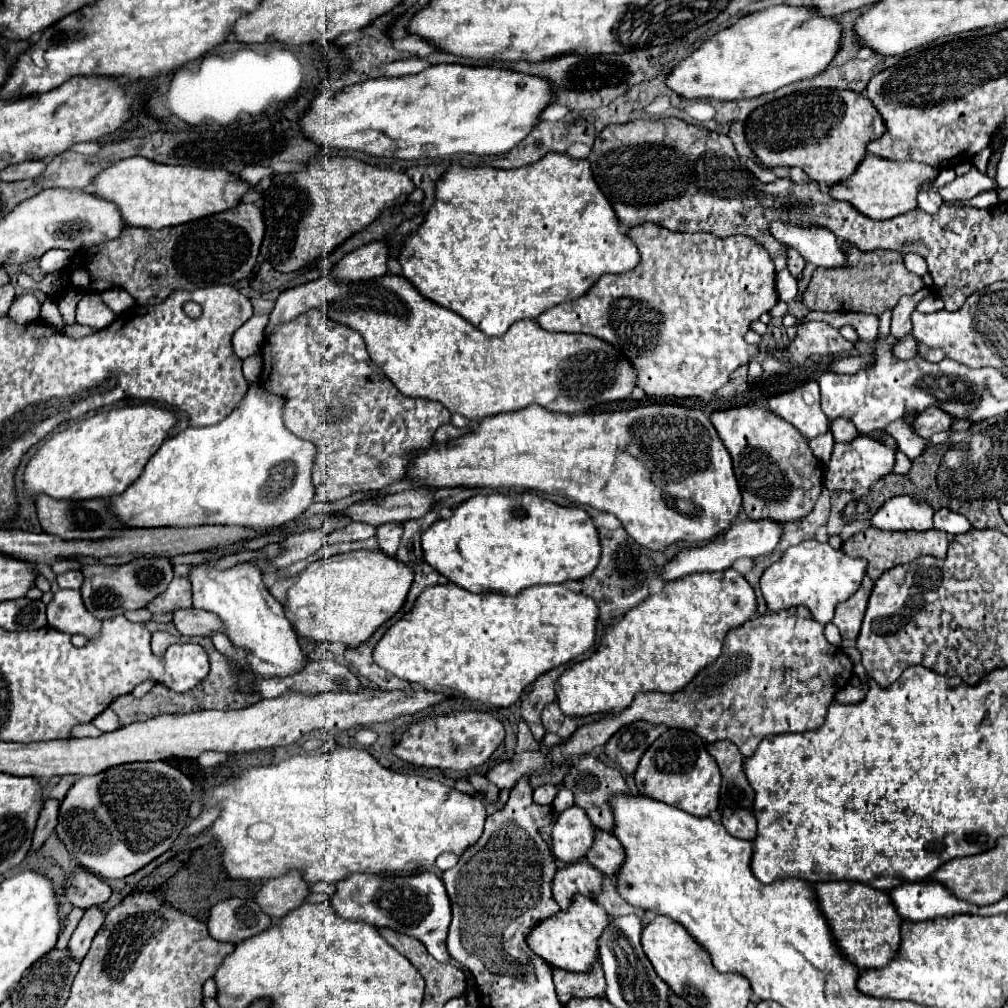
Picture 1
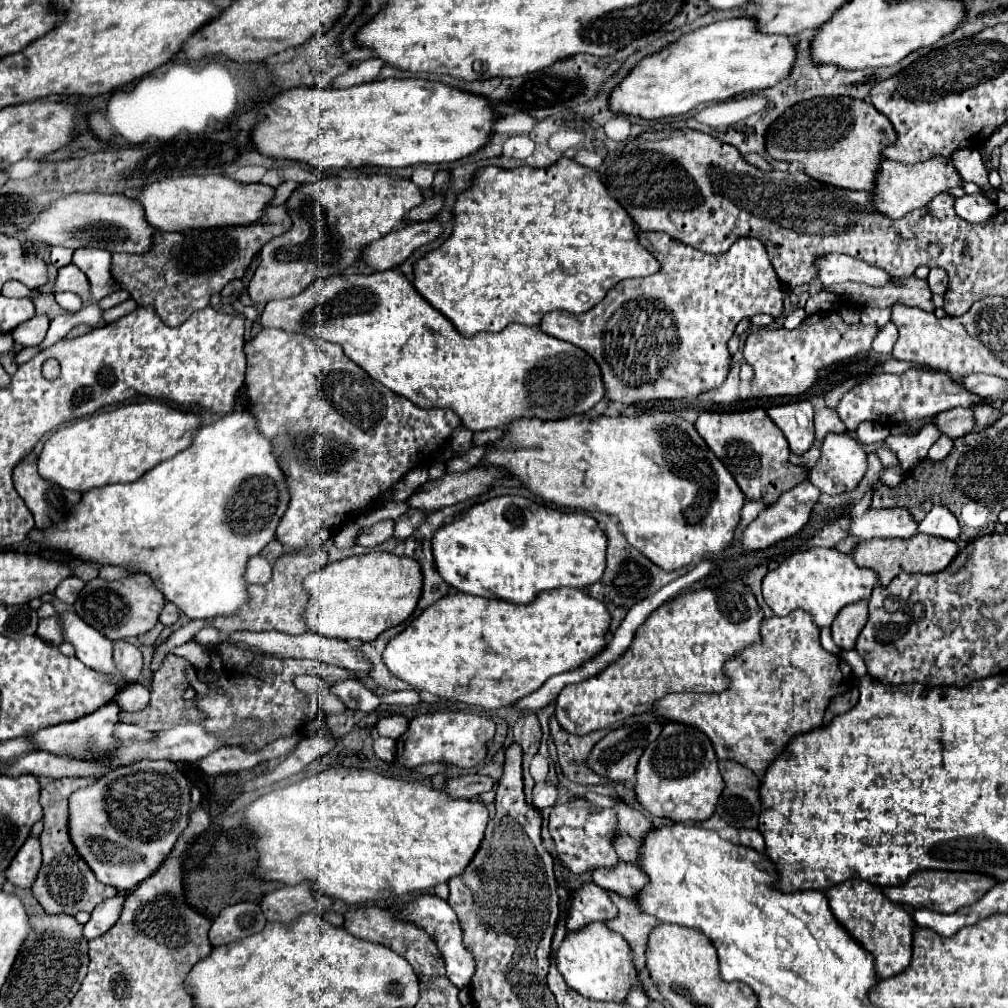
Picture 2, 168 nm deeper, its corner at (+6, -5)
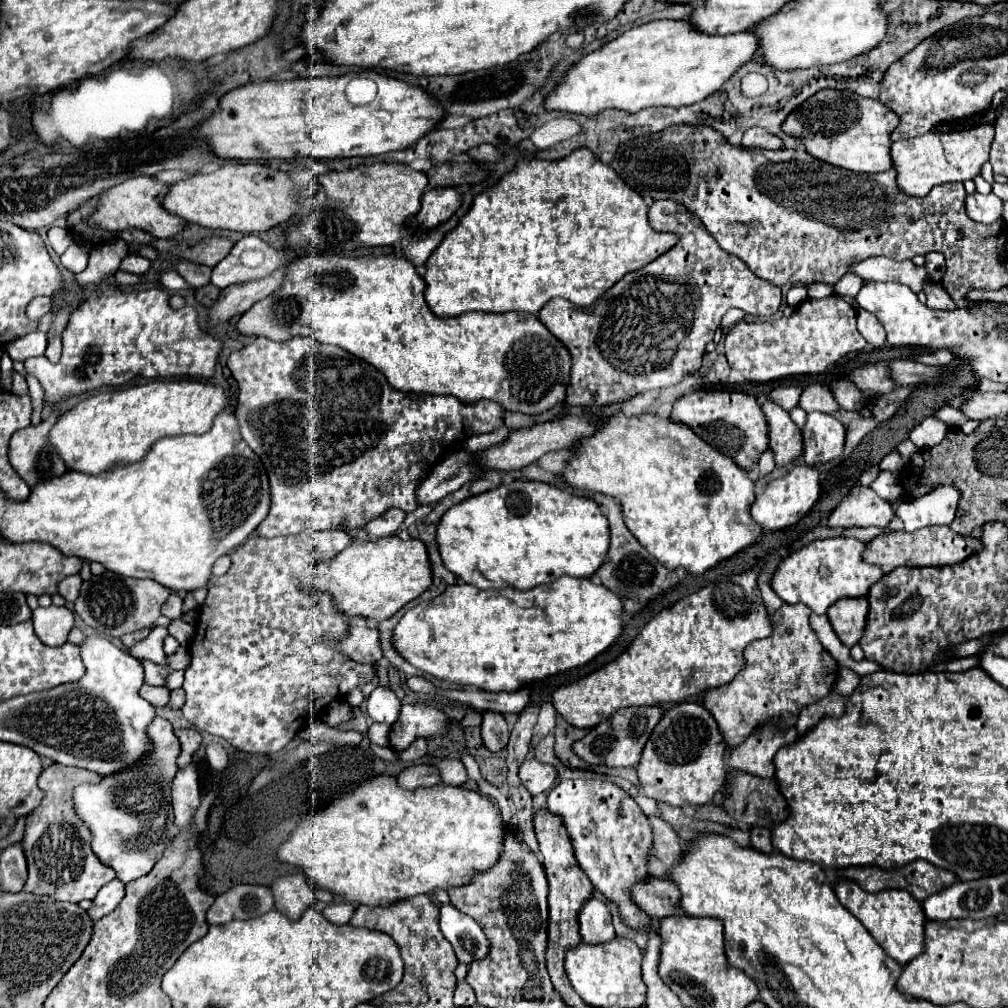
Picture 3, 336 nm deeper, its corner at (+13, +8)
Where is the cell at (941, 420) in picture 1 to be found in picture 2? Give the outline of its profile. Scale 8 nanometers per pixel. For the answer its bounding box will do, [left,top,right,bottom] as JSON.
[932,409,974,439]

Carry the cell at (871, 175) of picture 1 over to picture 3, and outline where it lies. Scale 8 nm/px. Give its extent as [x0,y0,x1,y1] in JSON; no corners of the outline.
[891,122,995,196]

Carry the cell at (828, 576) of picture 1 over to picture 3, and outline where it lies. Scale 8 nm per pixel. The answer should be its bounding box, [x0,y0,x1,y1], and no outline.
[771,538,885,614]

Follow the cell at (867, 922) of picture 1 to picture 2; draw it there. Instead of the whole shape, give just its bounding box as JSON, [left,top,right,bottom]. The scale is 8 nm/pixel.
[826,879,912,979]

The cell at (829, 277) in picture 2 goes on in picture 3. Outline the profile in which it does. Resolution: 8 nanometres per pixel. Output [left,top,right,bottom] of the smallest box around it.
[851,258,933,294]

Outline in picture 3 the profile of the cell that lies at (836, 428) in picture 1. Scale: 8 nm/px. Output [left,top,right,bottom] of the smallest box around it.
[799,384,839,414]

